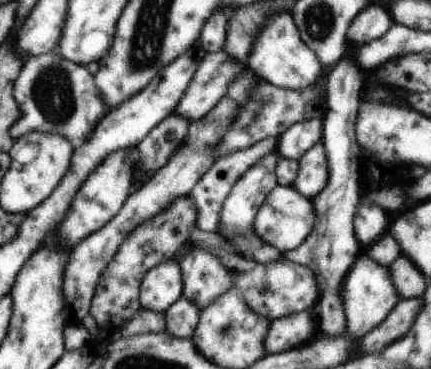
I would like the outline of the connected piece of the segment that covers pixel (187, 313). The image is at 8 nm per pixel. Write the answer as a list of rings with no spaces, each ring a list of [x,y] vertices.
[[[180,297],[165,312],[165,322],[171,328],[174,336],[181,339],[191,339],[200,320],[201,310],[187,298]]]

